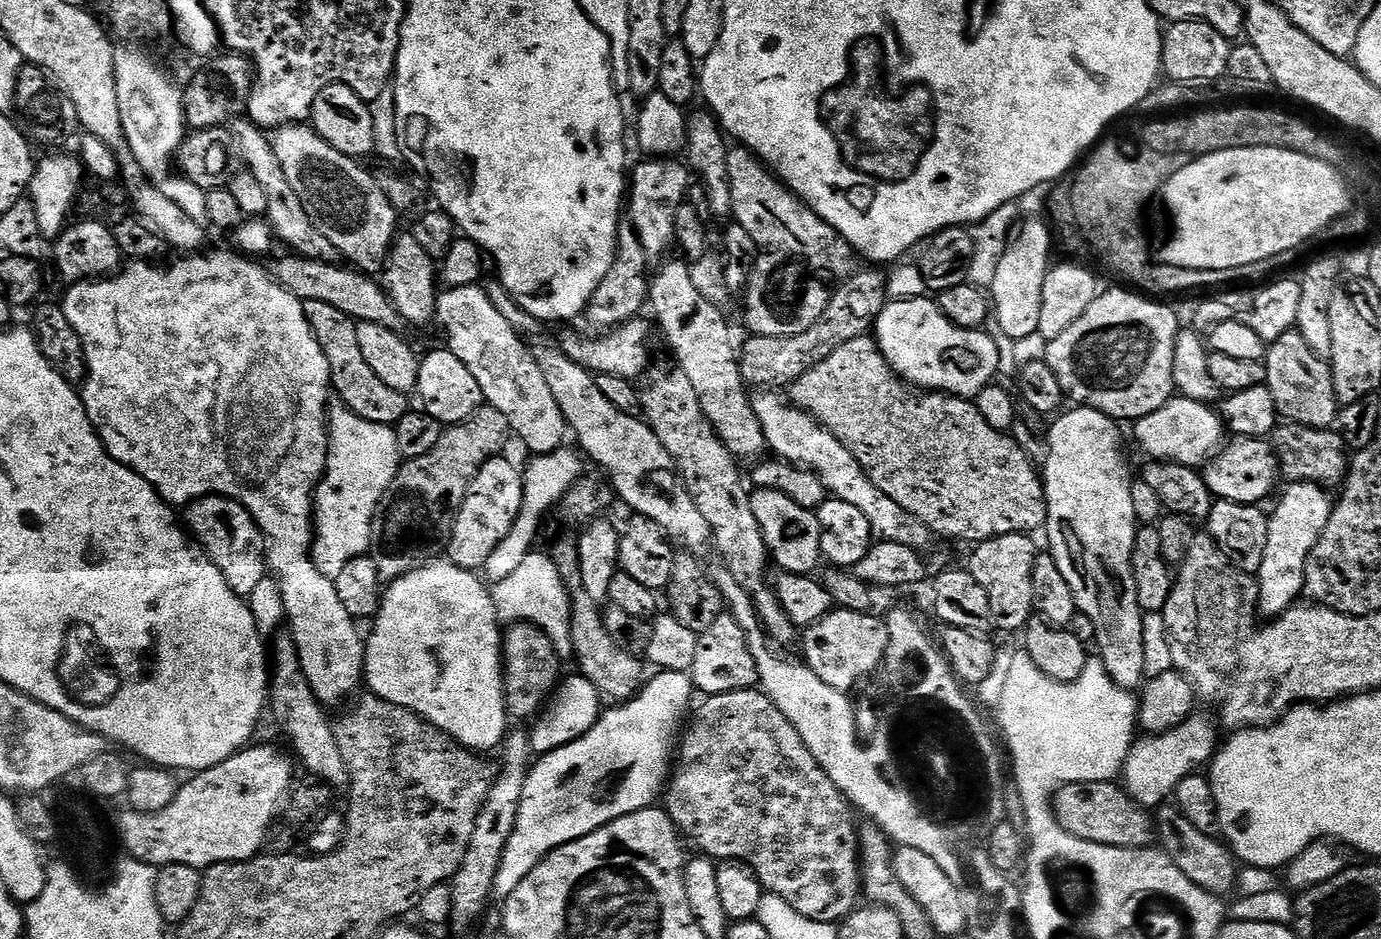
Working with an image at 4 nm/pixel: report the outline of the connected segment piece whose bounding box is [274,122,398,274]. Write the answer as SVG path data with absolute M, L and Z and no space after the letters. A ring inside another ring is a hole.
M304 122L275 129L274 151L288 183L298 186L304 203L310 206L339 255L369 274L375 273L375 268L383 269L398 235L398 213L384 193L383 183L377 177L375 180L357 157L334 150Z

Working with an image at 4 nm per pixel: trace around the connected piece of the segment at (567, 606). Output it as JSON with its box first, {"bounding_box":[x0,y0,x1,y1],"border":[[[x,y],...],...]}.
{"bounding_box":[491,550,573,658],"border":[[[534,550],[510,574],[510,578],[495,581],[491,585],[492,601],[501,621],[509,625],[537,624],[547,636],[554,642],[556,651],[561,657],[568,658],[573,655],[572,649],[572,599],[568,596],[568,588],[562,580],[562,574],[558,572],[558,566],[554,566],[551,555]]]}

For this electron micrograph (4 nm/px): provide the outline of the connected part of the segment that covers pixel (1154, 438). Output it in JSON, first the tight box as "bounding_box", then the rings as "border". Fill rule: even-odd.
{"bounding_box":[1135,395,1225,469],"border":[[[1182,395],[1168,400],[1154,414],[1146,414],[1135,421],[1136,440],[1149,452],[1156,462],[1184,464],[1188,468],[1199,469],[1216,455],[1225,443],[1224,424],[1211,403],[1191,400]]]}

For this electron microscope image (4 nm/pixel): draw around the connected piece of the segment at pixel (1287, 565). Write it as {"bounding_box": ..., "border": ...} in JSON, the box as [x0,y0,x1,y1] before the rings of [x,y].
{"bounding_box":[1256,481,1334,618],"border":[[[1295,481],[1287,485],[1278,506],[1268,519],[1265,557],[1256,573],[1259,586],[1259,613],[1274,618],[1293,607],[1303,595],[1306,562],[1322,536],[1334,507],[1333,497],[1319,483]]]}

